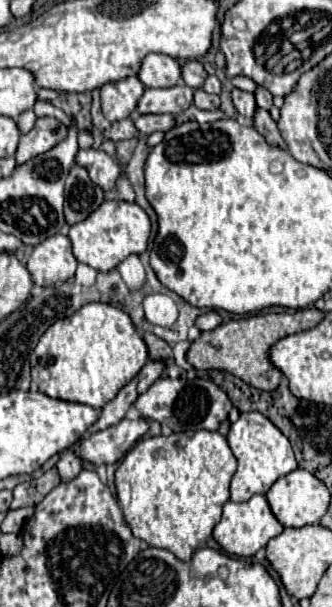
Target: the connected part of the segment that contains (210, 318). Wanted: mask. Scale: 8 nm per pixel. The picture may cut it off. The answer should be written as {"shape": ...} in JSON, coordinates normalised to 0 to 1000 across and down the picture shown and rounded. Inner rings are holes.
{"shape":[[[654,512],[611,516],[611,519],[599,519],[599,526],[587,529],[587,535],[593,535],[605,545],[636,545],[636,542],[648,542],[654,535],[666,535],[666,519],[660,519]]]}

